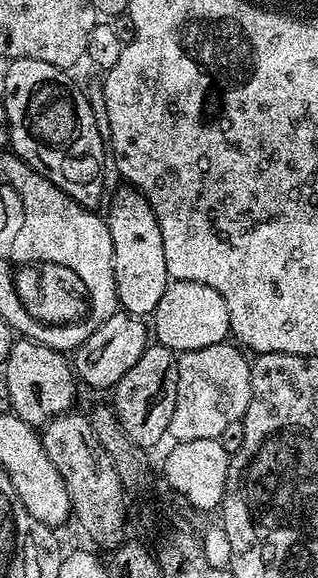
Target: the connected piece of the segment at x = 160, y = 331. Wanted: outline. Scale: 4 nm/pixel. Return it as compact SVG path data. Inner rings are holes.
M174 280L164 288L152 321L152 334L158 337L155 338L157 345L175 352L208 348L212 344L227 341L230 334L228 304L224 304L224 296L220 296L216 288L208 288L208 284L192 280Z

